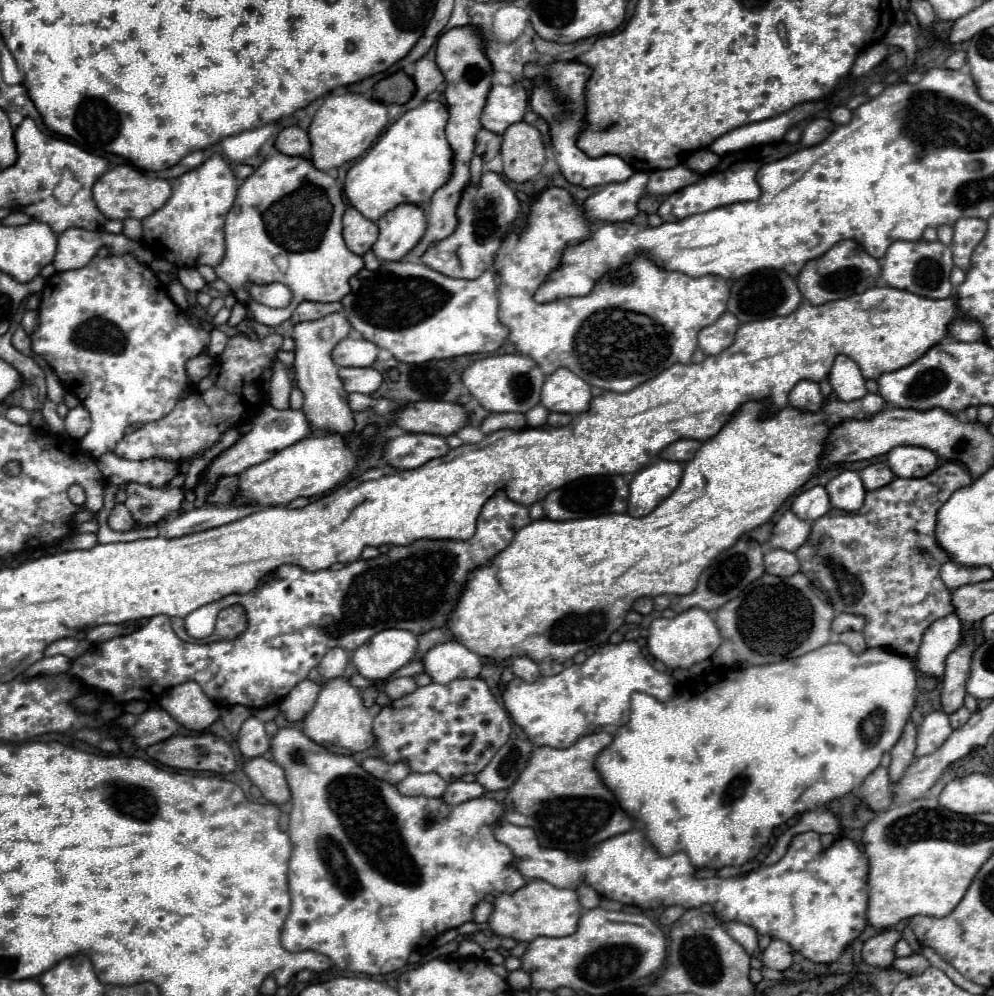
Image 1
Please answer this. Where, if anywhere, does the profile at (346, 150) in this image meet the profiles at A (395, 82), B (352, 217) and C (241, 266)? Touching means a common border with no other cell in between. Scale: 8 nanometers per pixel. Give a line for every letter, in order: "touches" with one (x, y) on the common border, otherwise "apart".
A: touches (377, 100)
B: apart
C: touches (315, 166)

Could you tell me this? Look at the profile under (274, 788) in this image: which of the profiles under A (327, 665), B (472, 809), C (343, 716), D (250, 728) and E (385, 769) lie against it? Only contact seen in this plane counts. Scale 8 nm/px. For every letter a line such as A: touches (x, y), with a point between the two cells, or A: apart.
A: apart
B: touches (284, 776)
C: apart
D: touches (255, 756)
E: apart

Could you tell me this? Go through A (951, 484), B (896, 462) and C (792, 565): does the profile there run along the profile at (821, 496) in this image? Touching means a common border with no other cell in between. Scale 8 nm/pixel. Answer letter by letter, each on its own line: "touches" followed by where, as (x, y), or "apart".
A: touches (822, 515)
B: apart
C: apart

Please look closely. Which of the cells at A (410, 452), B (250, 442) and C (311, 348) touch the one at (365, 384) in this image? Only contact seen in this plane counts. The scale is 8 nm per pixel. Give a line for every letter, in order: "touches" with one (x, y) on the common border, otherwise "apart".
A: apart
B: apart
C: touches (341, 381)

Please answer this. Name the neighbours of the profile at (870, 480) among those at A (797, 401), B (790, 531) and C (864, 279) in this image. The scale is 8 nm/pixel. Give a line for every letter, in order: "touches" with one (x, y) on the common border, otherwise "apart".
A: apart
B: apart
C: apart

